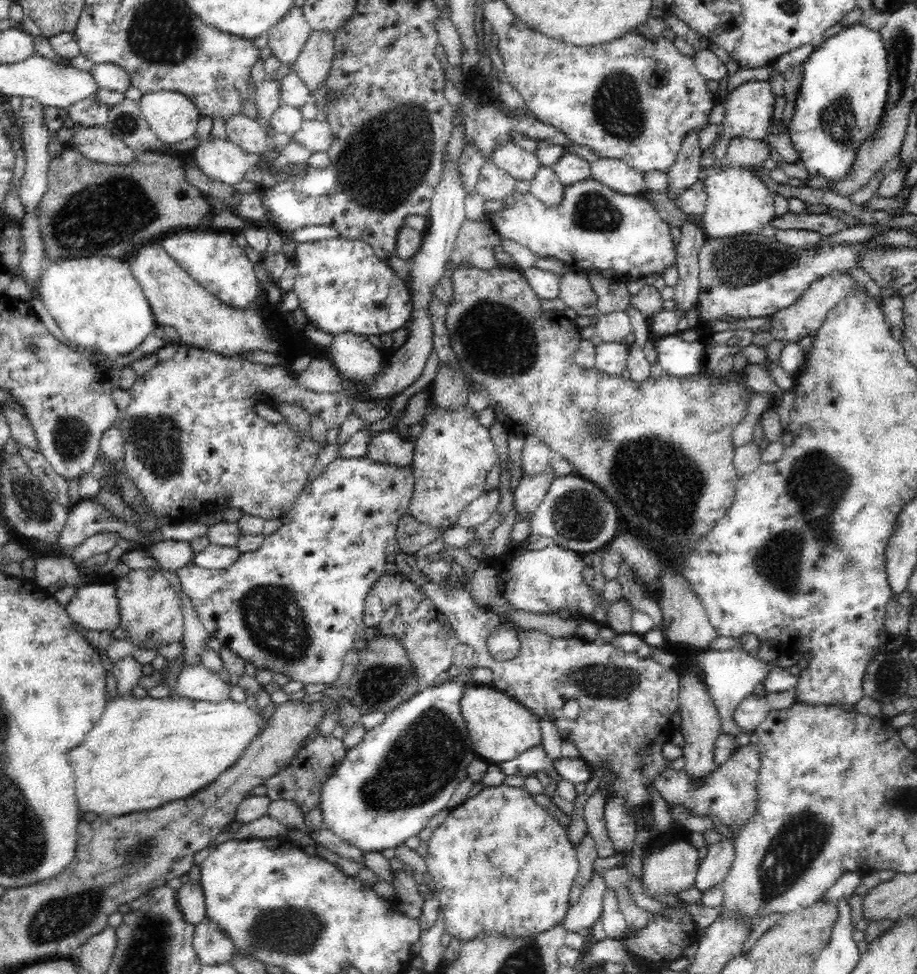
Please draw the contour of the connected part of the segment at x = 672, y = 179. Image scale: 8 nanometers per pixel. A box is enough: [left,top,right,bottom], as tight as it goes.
[666,132,702,196]

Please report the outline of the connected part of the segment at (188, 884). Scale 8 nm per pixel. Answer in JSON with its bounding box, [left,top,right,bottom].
[176,879,206,924]

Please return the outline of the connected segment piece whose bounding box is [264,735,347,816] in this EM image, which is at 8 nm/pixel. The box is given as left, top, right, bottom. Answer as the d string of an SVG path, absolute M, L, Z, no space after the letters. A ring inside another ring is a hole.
M318 735L297 752L290 765L264 782L267 788L266 795L270 797L270 800L294 801L306 816L306 813L319 805L322 786L334 774L334 770L342 762L346 751L340 739L336 739L332 735L327 737Z

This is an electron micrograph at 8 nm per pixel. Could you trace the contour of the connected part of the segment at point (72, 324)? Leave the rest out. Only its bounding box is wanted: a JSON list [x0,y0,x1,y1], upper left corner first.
[40,258,153,358]

